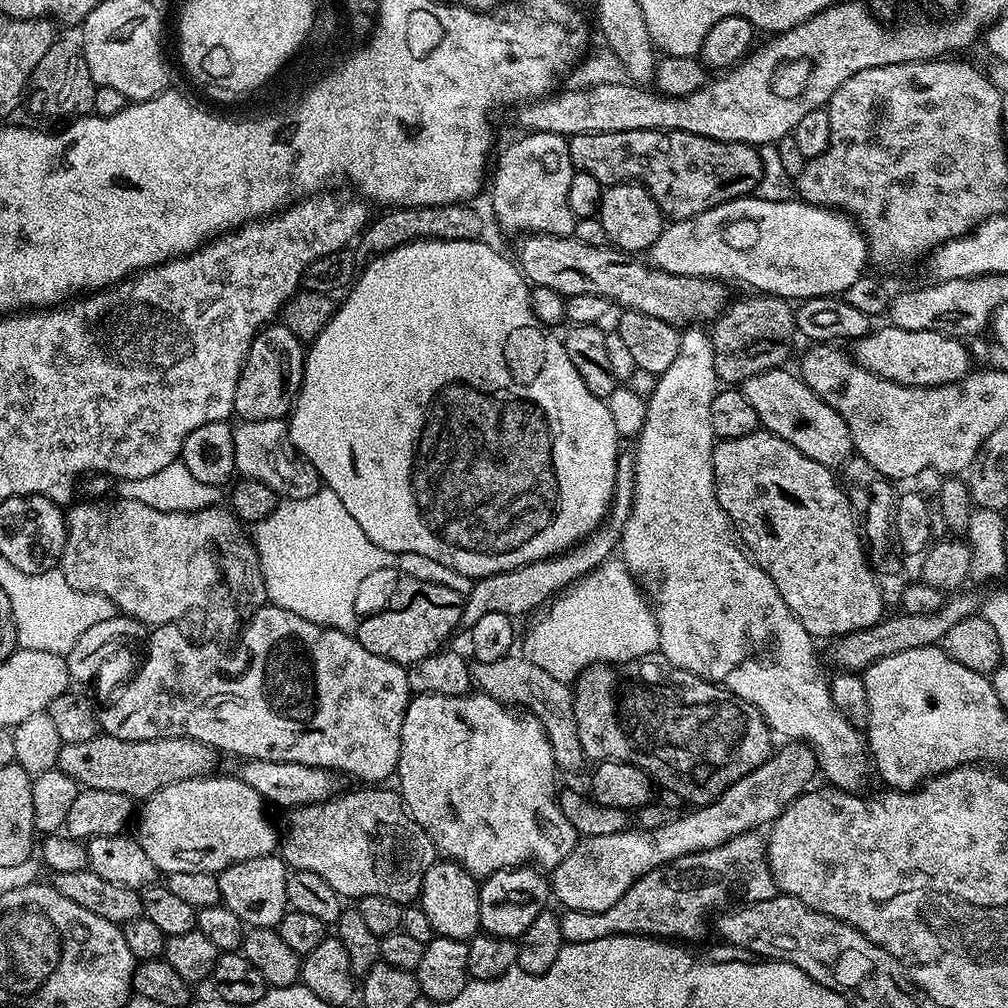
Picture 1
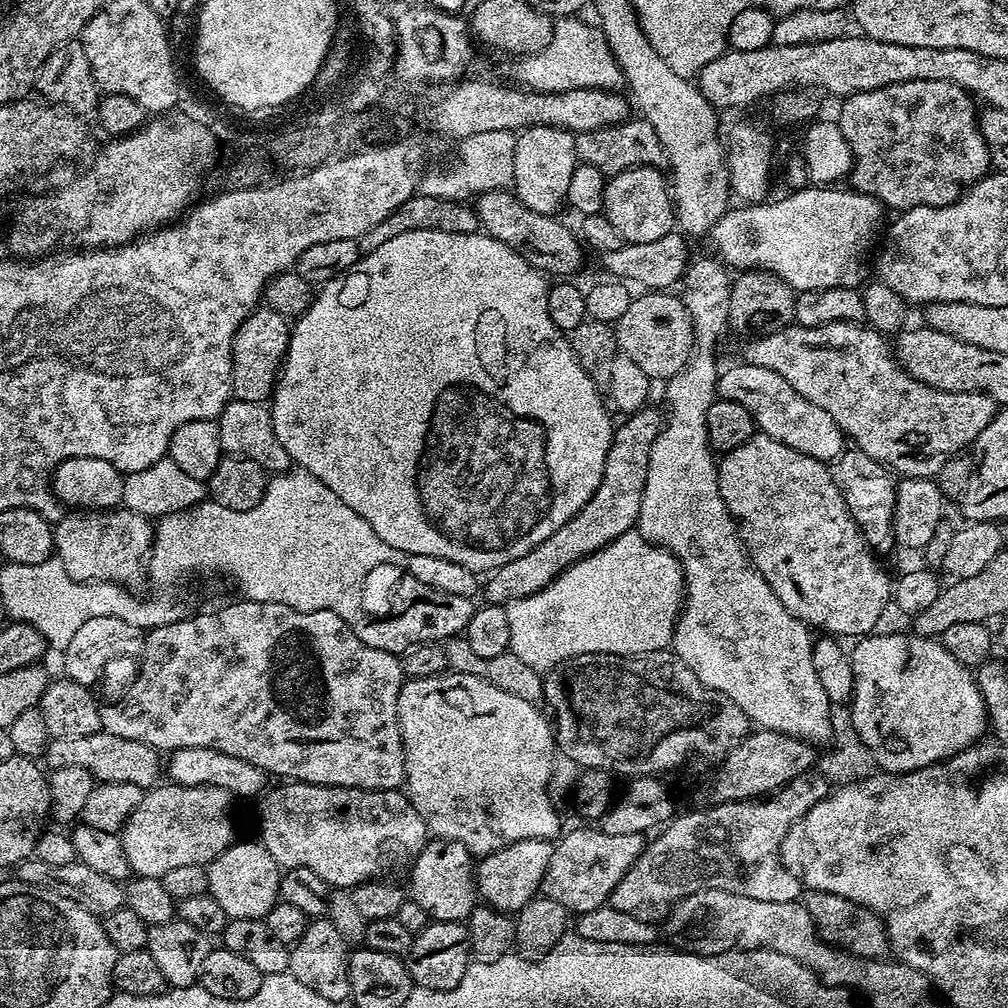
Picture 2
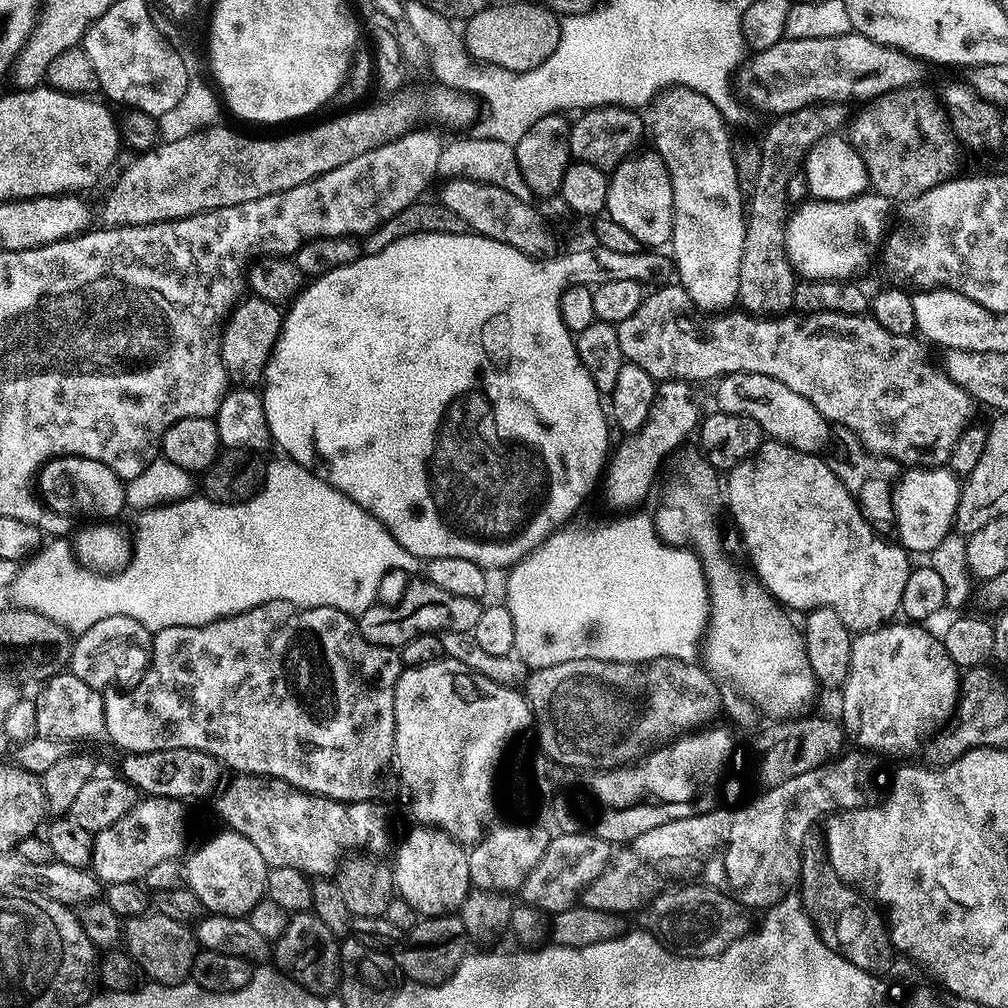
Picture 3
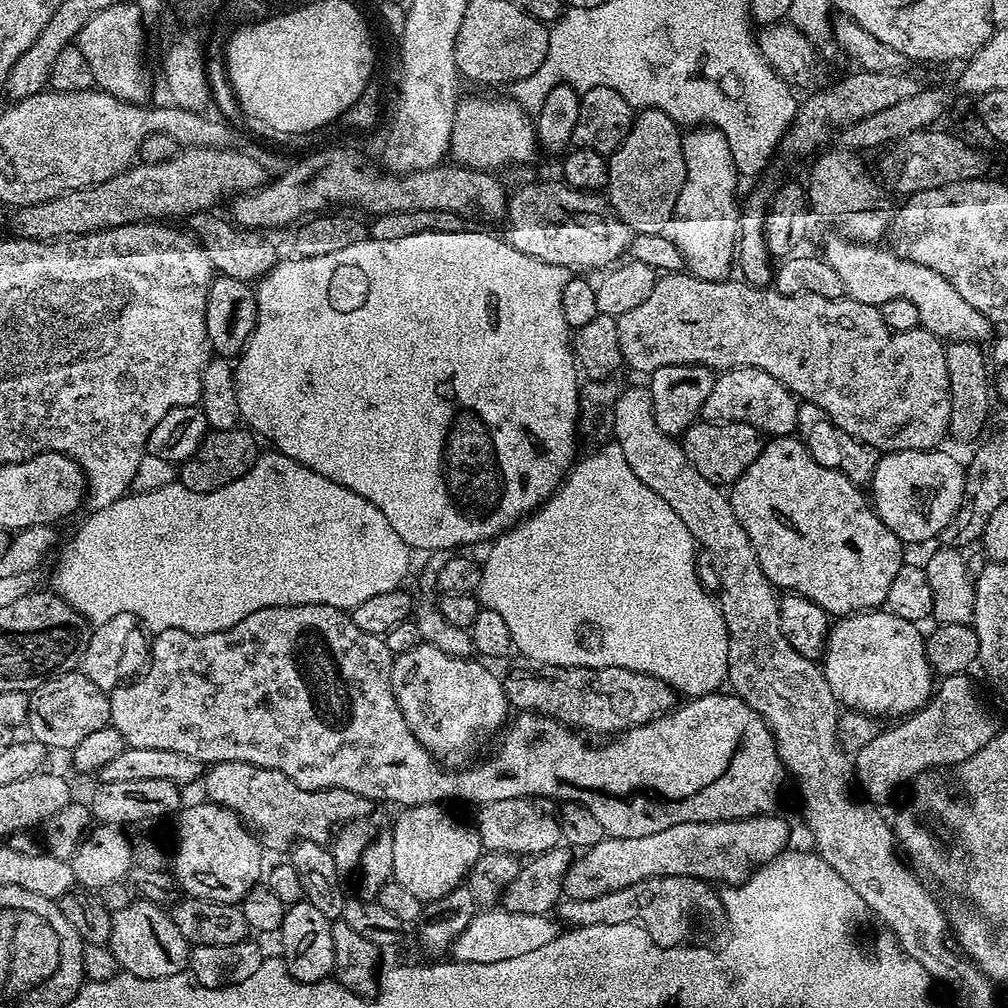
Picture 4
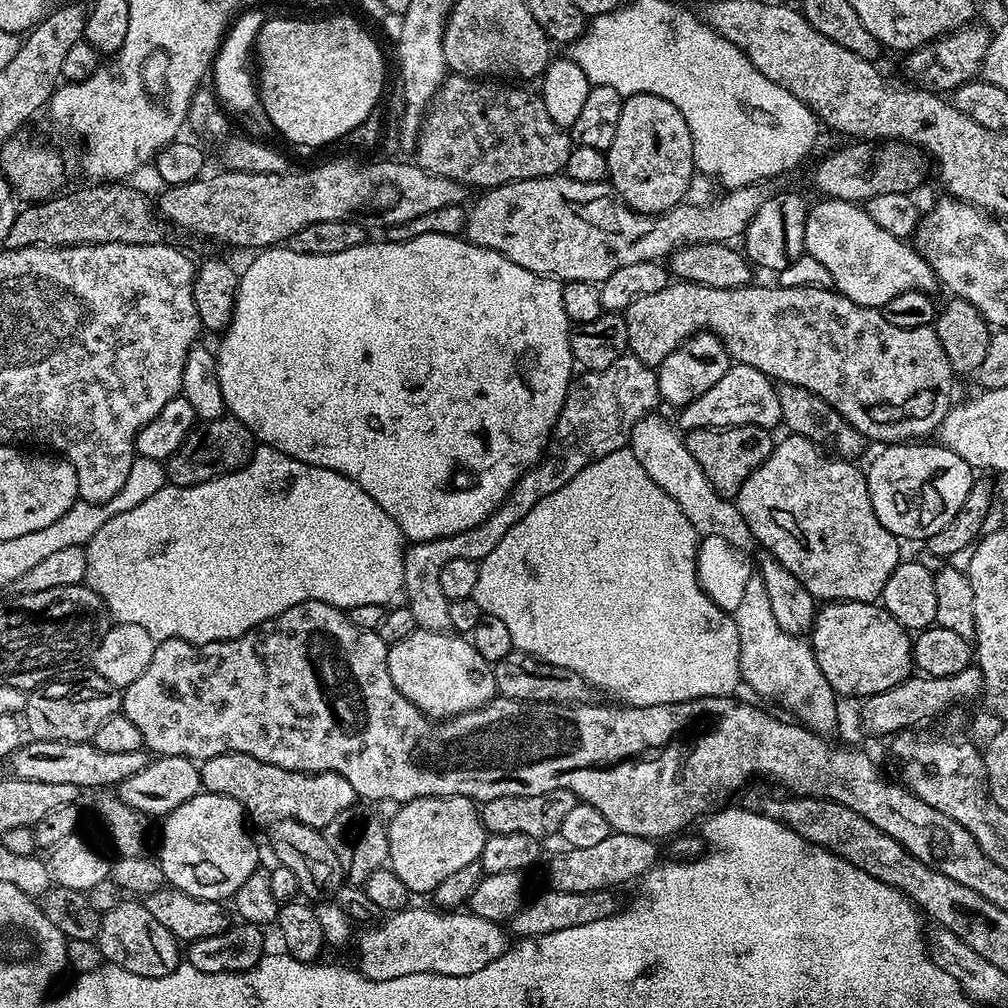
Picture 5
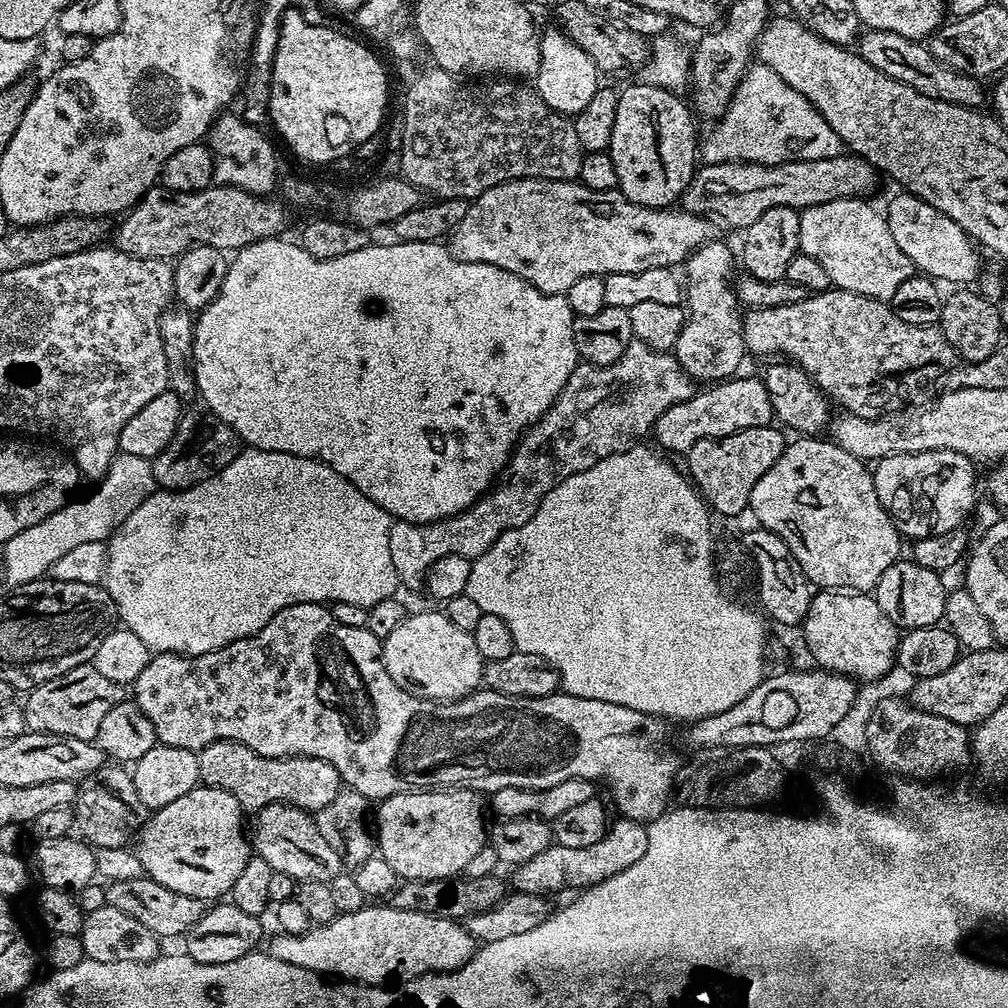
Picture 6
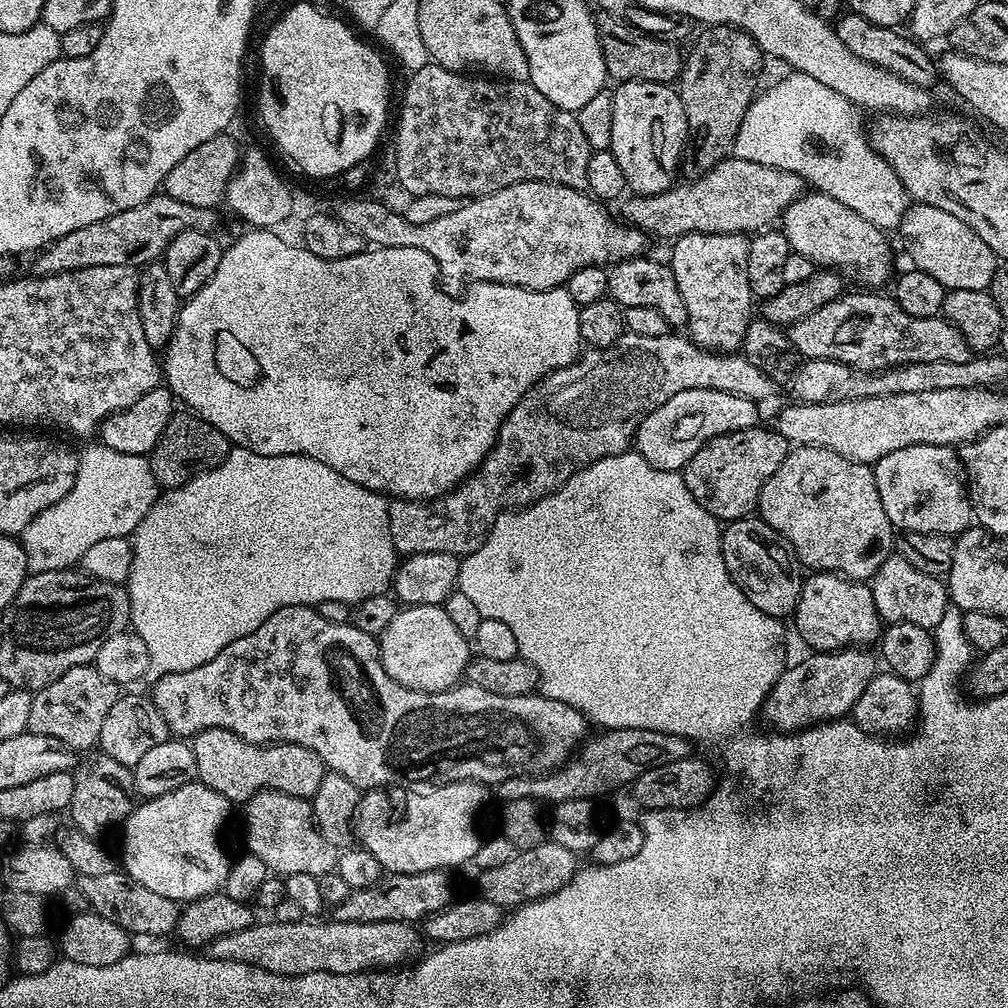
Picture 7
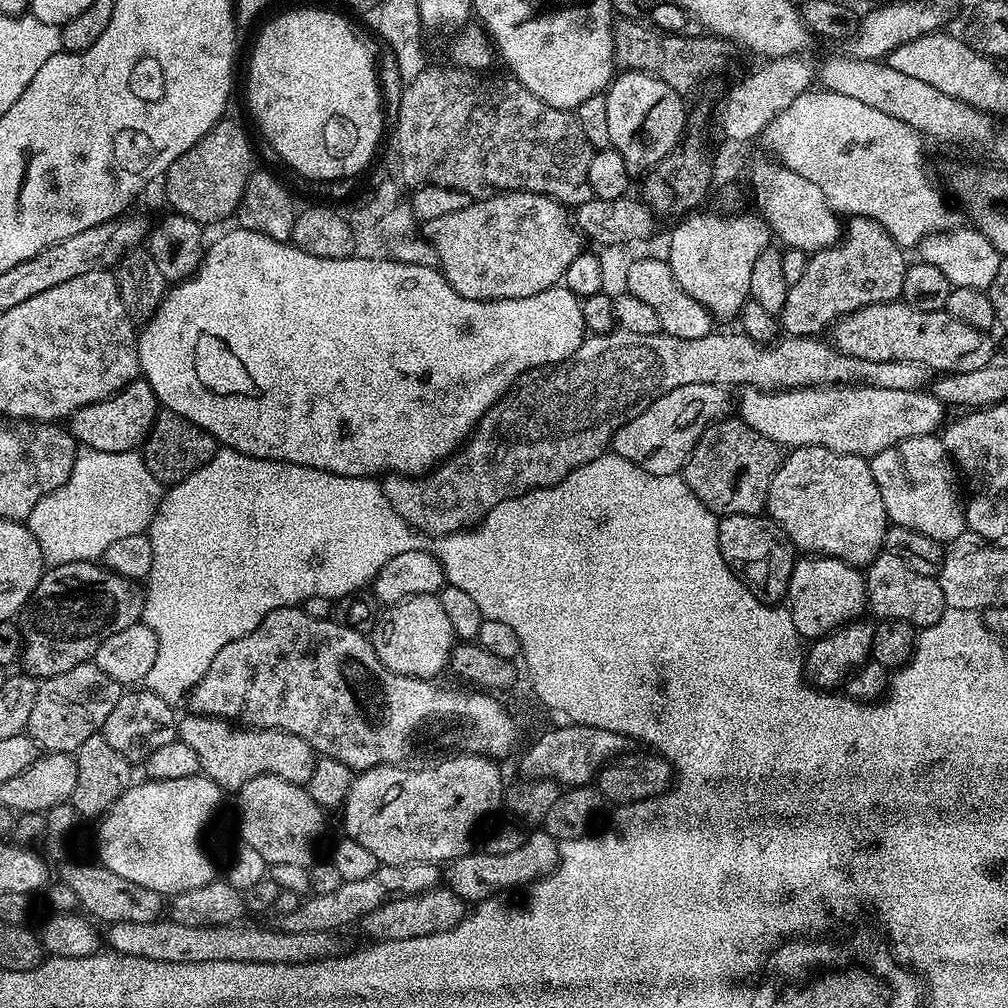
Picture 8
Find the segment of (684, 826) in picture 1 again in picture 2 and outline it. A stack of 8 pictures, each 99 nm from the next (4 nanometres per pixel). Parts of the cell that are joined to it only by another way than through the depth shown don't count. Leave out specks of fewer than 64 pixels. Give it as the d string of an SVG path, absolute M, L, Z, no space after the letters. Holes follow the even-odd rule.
M596 826L580 827L584 828L565 831L555 841L542 885L543 895L564 906L569 914L589 912L609 903L614 886L622 882L626 870L634 866L646 847L641 834L608 834Z

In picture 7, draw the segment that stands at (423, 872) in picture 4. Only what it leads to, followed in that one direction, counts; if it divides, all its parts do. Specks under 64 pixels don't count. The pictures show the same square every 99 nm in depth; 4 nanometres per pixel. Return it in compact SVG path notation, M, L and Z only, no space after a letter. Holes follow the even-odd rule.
M454 780L445 783L443 786L432 786L440 788L432 788L429 792L419 792L419 787L416 786L389 786L386 788L374 788L365 791L360 798L360 808L356 812L356 819L354 821L354 832L358 837L359 843L366 850L370 850L370 854L374 854L374 858L378 858L378 862L382 862L385 873L401 872L402 874L418 874L426 870L438 870L443 868L445 870L456 870L459 864L475 861L478 850L482 843L482 836L476 833L476 815L484 808L484 792L486 792L485 785L476 783L475 780Z

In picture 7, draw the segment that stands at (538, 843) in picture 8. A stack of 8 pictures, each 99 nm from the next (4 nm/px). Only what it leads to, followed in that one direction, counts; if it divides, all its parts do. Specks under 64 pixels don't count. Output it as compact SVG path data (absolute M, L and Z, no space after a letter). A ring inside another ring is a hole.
M551 842L517 851L516 856L510 858L510 862L506 862L503 866L483 869L479 873L479 895L505 910L529 904L532 900L541 900L543 896L554 894L559 888L566 886L566 882L570 882L574 871L572 860L574 853L566 850L566 846L558 846Z

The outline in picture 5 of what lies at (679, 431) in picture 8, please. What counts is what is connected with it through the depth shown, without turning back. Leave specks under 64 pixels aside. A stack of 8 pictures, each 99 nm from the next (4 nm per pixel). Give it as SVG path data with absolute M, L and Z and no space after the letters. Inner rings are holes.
M733 363L722 374L719 382L714 382L702 398L694 398L685 408L679 409L679 427L685 433L703 428L733 428L753 424L759 428L775 429L775 424L782 421L782 407L779 402L777 385L762 370L754 370L754 366Z

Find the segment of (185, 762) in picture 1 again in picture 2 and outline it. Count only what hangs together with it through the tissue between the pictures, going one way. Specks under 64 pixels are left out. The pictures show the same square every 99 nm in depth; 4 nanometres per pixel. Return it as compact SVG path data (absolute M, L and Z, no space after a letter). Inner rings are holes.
M103 730L75 738L53 736L44 748L42 760L52 770L60 767L81 767L91 774L93 781L130 782L131 785L138 785L145 790L153 787L159 781L159 774L162 774L162 756L157 749L132 739L118 738L118 734Z

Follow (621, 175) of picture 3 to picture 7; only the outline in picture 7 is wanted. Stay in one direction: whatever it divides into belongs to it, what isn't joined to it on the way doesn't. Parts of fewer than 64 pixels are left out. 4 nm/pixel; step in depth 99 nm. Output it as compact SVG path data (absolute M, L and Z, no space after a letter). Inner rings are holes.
M625 80L612 92L614 130L610 151L618 158L618 166L628 183L627 191L637 196L662 194L677 183L684 143L688 141L686 114L682 110L679 91L675 87L649 80Z

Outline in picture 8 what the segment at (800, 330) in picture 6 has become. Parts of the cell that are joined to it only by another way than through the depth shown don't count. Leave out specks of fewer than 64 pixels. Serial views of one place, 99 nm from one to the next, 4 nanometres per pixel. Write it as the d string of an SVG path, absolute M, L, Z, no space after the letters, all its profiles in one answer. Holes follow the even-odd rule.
M903 302L859 308L836 321L830 329L831 343L839 352L876 362L922 362L940 374L982 370L982 366L993 363L996 344L988 336L987 331L960 321L948 311L914 310Z

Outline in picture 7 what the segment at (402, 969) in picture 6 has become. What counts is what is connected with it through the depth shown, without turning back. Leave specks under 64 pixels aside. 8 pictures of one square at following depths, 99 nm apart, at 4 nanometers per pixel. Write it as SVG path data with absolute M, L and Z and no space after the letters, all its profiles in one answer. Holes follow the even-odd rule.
M308 918L298 922L278 922L275 919L269 924L254 922L246 930L234 930L234 934L222 934L214 938L206 945L206 952L213 960L242 962L250 966L258 966L262 970L270 970L274 974L297 976L311 972L354 974L373 970L392 970L411 961L421 951L419 950L420 940L422 941L421 933L417 929L416 933L412 929L415 927L403 920L398 922L338 922L331 918L325 920L325 924L316 924L320 922L313 922Z

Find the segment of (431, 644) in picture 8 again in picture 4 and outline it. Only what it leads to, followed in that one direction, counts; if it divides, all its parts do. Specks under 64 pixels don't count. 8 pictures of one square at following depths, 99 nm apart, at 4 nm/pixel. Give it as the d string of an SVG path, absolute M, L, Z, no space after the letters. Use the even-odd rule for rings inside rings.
M423 642L414 646L414 650L406 650L406 654L393 659L392 692L402 710L402 718L406 718L414 738L418 738L420 745L433 756L456 756L466 751L475 742L476 736L483 732L499 733L509 719L510 705L501 677L483 666L488 667L476 658L442 654L442 650Z

